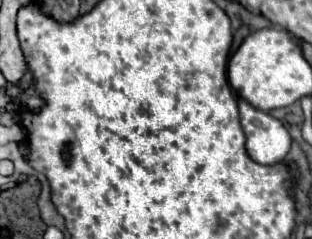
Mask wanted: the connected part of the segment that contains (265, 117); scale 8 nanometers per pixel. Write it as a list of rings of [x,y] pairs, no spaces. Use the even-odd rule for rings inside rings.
[[[244,99],[238,101],[238,107],[242,129],[246,133],[248,157],[260,165],[276,165],[284,161],[292,145],[286,127],[272,115],[254,109]]]

